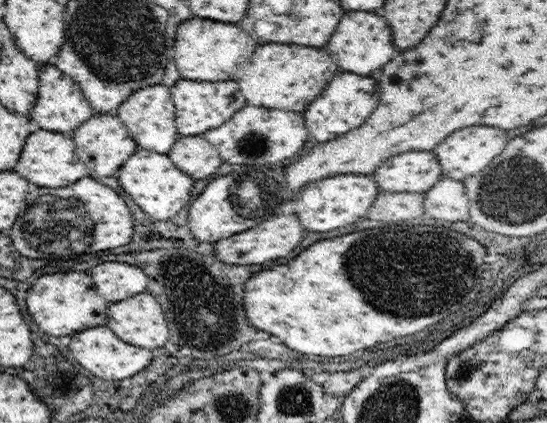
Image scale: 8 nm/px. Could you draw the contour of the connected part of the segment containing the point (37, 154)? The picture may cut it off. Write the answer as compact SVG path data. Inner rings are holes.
M36 131L28 137L22 157L16 165L16 171L26 177L30 183L36 183L40 187L66 187L70 183L76 183L86 175L84 163L74 155L74 140L62 133L54 131Z

